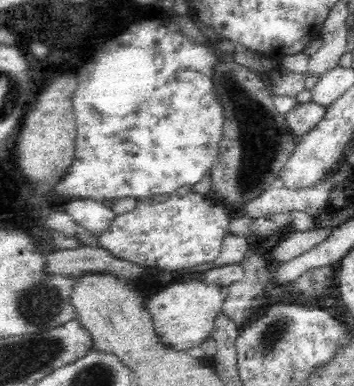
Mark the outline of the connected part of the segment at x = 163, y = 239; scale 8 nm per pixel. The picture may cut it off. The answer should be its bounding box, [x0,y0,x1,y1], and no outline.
[99,191,232,271]

